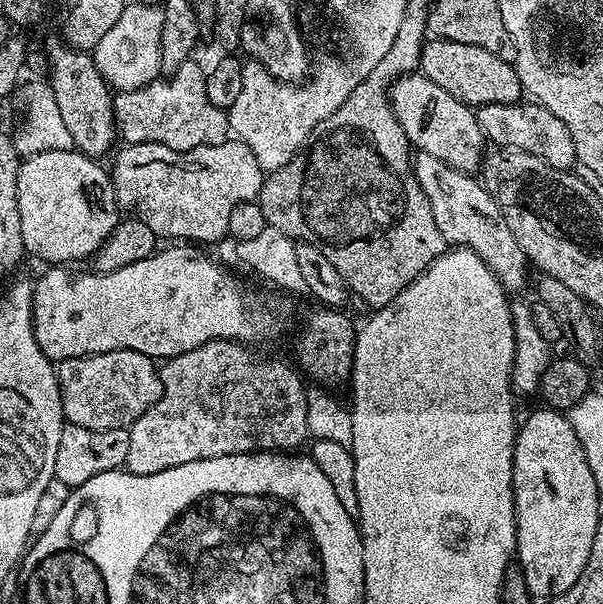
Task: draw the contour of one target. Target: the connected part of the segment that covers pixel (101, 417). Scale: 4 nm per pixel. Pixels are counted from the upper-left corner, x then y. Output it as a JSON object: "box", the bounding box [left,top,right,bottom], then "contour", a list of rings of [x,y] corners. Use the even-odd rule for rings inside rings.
{"box":[57,350,162,430],"contour":[[[113,350],[57,363],[62,416],[69,425],[93,430],[128,428],[162,395],[162,376],[155,359],[135,350]]]}

